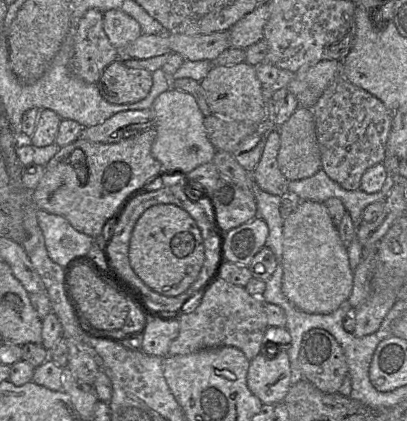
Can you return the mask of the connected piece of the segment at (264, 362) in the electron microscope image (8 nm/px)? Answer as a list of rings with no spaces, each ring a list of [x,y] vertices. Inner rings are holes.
[[[268,348],[250,360],[247,385],[263,404],[284,402],[291,384],[291,367],[285,349]]]

